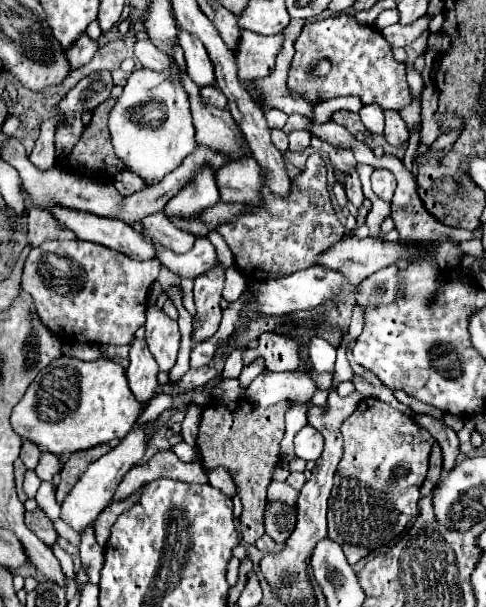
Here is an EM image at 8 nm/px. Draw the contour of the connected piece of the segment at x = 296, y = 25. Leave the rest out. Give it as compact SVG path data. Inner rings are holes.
M293 20L281 32L283 44L281 44L281 52L277 54L277 64L271 76L263 80L253 80L247 84L247 92L261 106L263 112L277 108L287 114L293 114L293 112L305 114L305 116L313 114L313 108L311 104L307 104L307 100L299 100L299 96L291 96L291 92L287 92L287 74L289 74L289 66L293 60L293 42L301 34L305 22L307 20Z

